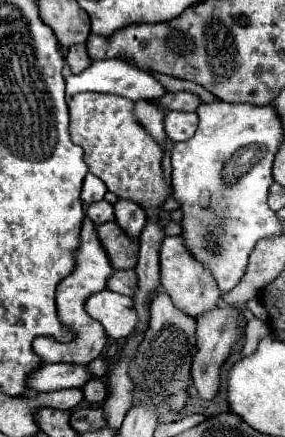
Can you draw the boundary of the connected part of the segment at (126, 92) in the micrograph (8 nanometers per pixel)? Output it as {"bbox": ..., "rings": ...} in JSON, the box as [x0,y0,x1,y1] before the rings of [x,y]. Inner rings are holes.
{"bbox":[67,59,166,101],"rings":[[[103,59],[103,61],[93,61],[85,71],[81,71],[79,75],[71,75],[67,79],[67,95],[77,95],[83,91],[97,91],[97,93],[113,93],[113,95],[121,95],[127,97],[131,101],[151,101],[159,99],[166,90],[161,87],[159,81],[147,73],[137,69],[135,65],[123,61],[123,59]]]}

